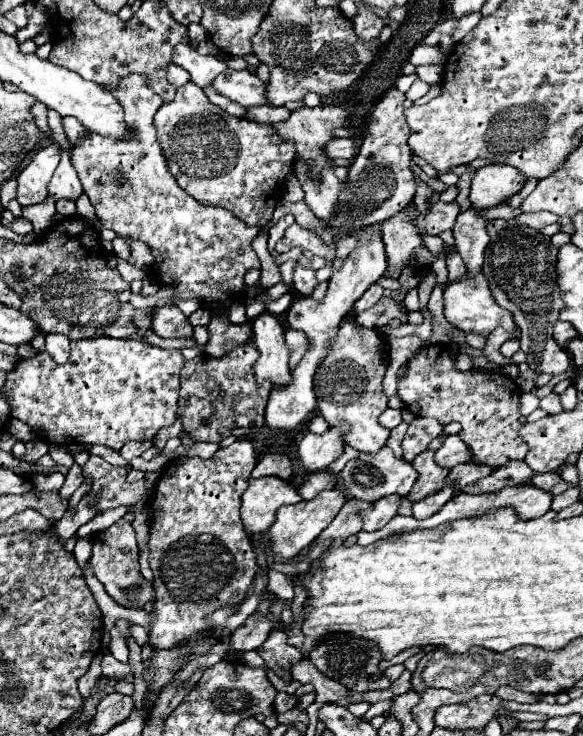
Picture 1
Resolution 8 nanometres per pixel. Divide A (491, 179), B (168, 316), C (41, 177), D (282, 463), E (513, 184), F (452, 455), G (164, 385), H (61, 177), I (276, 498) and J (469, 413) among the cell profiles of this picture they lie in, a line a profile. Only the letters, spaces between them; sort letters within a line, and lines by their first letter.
A E
B
C
D
F
G
H
I
J

